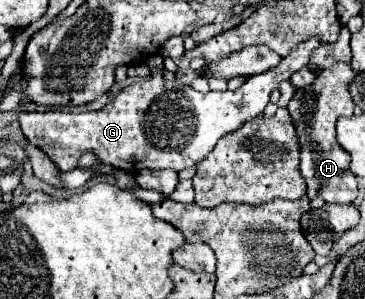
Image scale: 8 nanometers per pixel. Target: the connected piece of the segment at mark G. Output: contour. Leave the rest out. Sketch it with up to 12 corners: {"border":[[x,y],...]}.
{"border":[[317,39],[237,91],[151,75],[99,111],[19,113],[61,171],[87,151],[183,171],[261,115]]}

